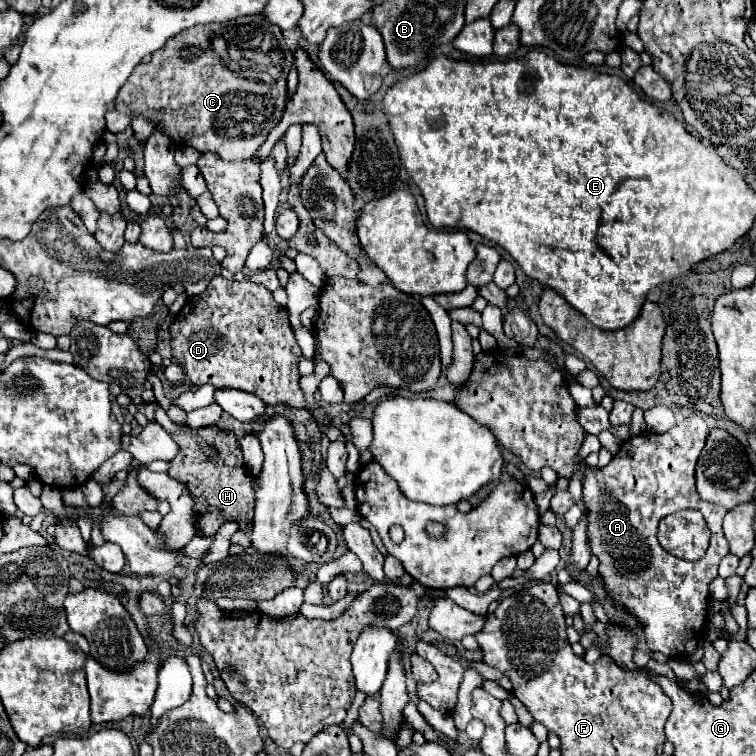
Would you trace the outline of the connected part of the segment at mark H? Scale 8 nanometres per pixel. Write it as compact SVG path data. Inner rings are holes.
M226 423L208 425L202 429L188 429L184 433L172 433L172 439L178 443L180 453L170 461L170 469L166 471L172 479L180 481L190 497L194 499L194 513L196 513L196 529L198 535L212 537L224 521L236 521L238 531L250 535L252 533L252 519L254 519L254 487L252 487L252 473L244 467L240 445ZM200 443L208 443L216 449L216 459L206 457L202 453Z

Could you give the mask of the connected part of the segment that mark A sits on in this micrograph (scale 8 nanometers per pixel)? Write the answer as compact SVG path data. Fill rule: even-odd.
M692 415L692 417L684 419L682 423L676 423L668 433L662 433L662 435L658 435L658 433L650 433L650 435L648 435L648 433L642 433L642 435L638 435L638 437L628 439L626 443L622 443L622 447L620 447L616 459L612 459L604 469L584 467L584 503L586 503L586 509L588 509L588 535L590 535L590 549L592 549L592 555L596 555L596 557L600 559L598 573L602 575L602 579L604 579L604 583L606 583L606 587L608 587L608 593L616 599L616 605L622 607L622 609L626 609L626 611L630 611L634 617L640 619L640 623L644 625L644 633L646 633L646 639L648 639L648 647L650 647L652 651L664 653L664 655L670 657L670 659L672 659L672 657L684 657L684 653L686 653L686 649L684 649L686 643L688 643L690 639L696 639L696 637L702 635L702 631L704 631L704 627L706 627L706 621L708 621L708 611L706 611L706 603L708 603L708 583L710 583L714 577L718 577L718 563L720 563L720 559L722 559L724 555L728 555L728 541L726 541L726 537L724 537L724 533L722 533L722 519L724 519L724 515L726 515L726 509L720 507L720 505L702 501L700 495L698 495L698 491L696 491L696 475L694 475L694 469L696 469L700 451L702 451L702 447L704 447L704 443L706 443L706 435L708 435L708 425L706 425L706 421L704 421L702 417L698 417L698 415ZM682 509L696 509L696 511L700 511L700 513L704 515L706 523L708 523L710 533L712 533L712 537L710 537L710 547L708 547L704 559L700 559L700 561L696 561L696 563L692 563L692 561L680 561L678 557L674 557L674 555L670 555L668 551L664 551L664 549L660 547L658 539L656 539L658 521L660 521L662 517L666 517L668 513L676 513L676 511L682 511Z

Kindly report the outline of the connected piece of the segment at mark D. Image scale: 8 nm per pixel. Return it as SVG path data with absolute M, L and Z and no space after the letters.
M214 277L200 297L188 297L182 311L176 315L172 327L170 327L170 347L172 357L178 361L178 365L184 371L182 383L200 387L202 383L212 383L214 387L232 387L246 393L252 393L260 397L266 405L276 403L288 403L290 407L304 407L304 395L300 391L298 379L298 359L302 355L294 331L288 321L288 313L284 307L280 307L272 293L264 285L256 283L238 283L224 277Z

